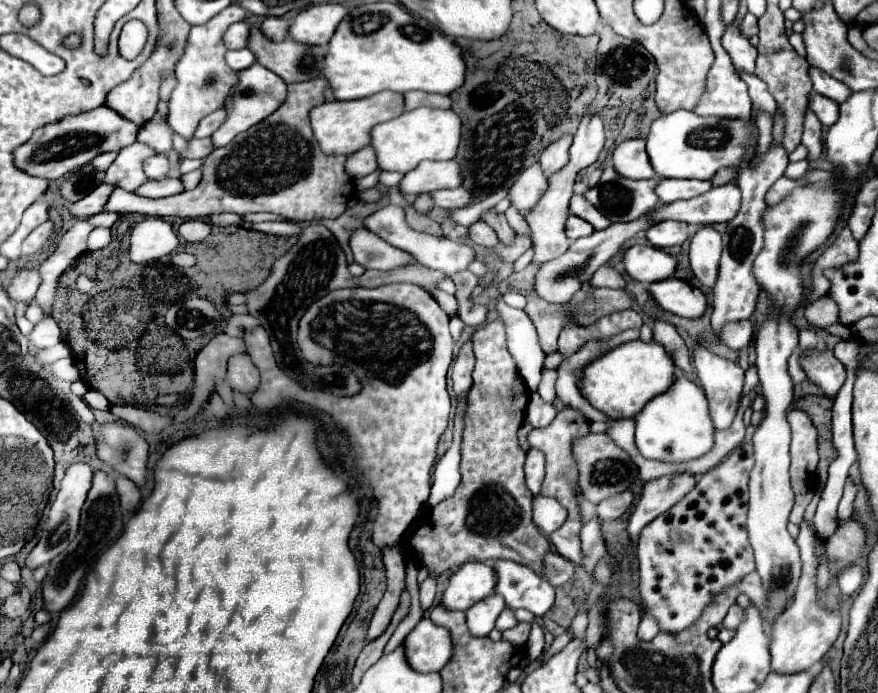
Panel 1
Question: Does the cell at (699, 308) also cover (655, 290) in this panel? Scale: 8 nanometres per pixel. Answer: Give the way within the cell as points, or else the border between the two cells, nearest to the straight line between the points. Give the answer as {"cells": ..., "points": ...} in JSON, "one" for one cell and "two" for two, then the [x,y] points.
{"cells":"one","points":[[694,305]]}

